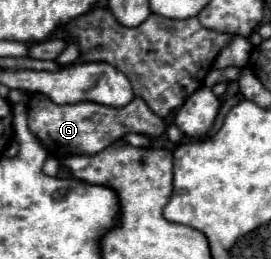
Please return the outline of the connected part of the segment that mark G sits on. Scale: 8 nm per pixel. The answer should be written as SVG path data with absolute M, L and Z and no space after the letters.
M32 94L28 100L28 128L38 138L38 142L54 158L64 158L66 152L72 156L94 156L110 146L114 140L138 132L146 136L160 136L164 132L164 120L156 116L142 98L134 98L122 108L110 108L96 102L78 102L58 106L44 94Z

